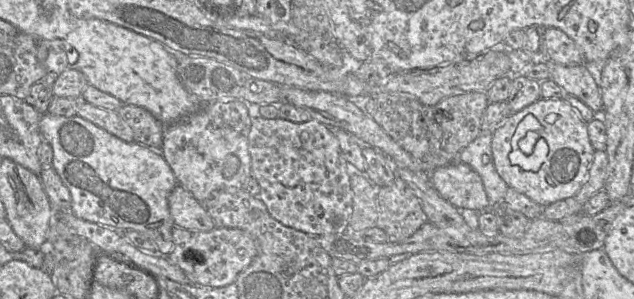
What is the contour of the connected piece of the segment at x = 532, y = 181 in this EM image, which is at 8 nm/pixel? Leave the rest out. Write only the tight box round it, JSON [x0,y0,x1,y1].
[492,98,595,207]

